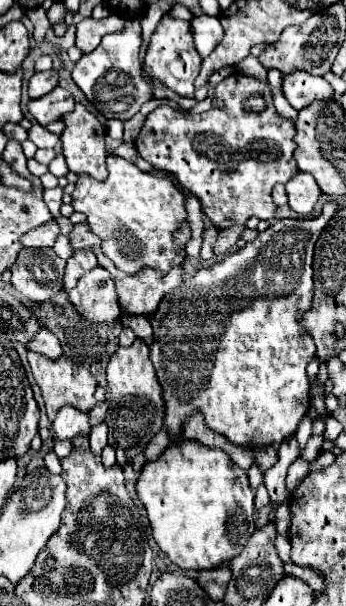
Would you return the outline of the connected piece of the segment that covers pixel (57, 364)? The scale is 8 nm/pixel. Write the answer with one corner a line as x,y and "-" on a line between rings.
28,351
28,361
30,361
30,367
32,367
34,381
42,391
42,397
44,397
44,403
46,403
46,413
48,413
50,421
56,419
58,409
64,407
64,405
70,405
78,411
90,411
96,405
94,393
96,393
98,383
88,369
82,369
80,365
76,365
72,361
66,361
66,357
58,359
58,361
52,361
52,359
48,359
44,355
38,355
34,351

